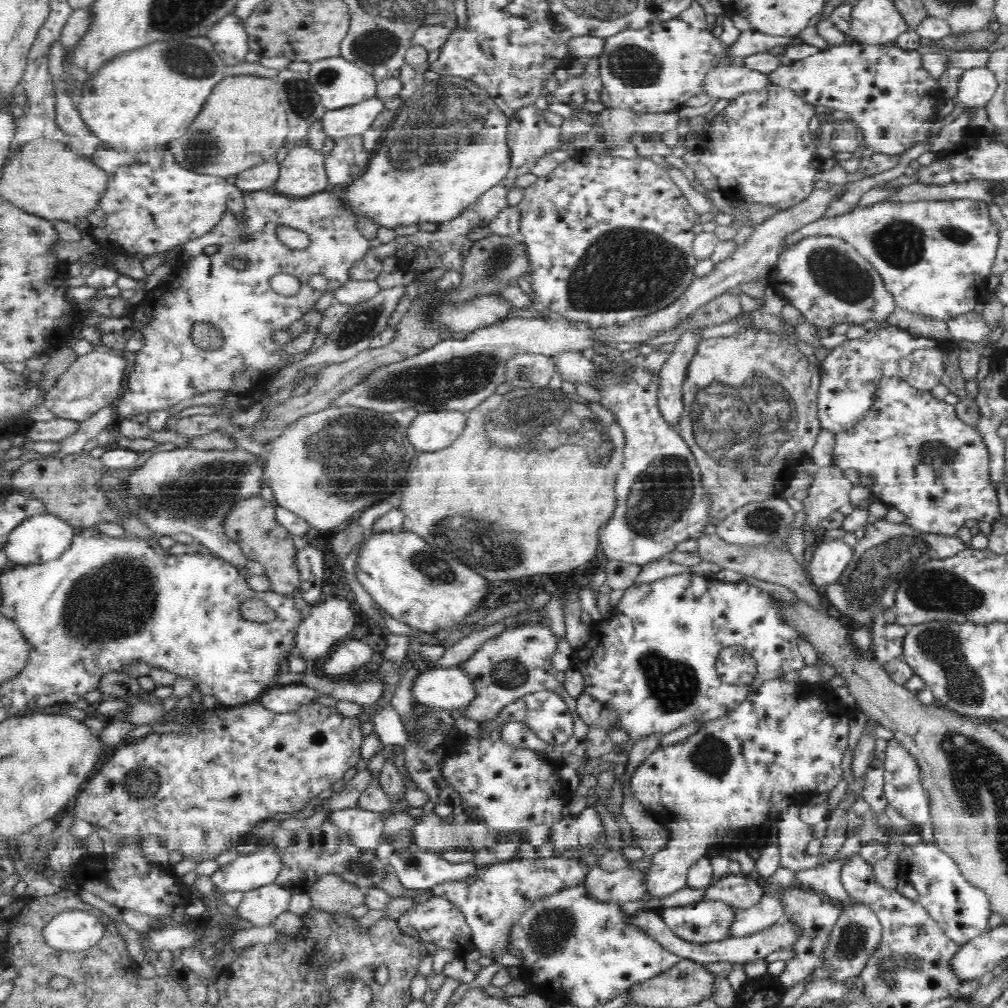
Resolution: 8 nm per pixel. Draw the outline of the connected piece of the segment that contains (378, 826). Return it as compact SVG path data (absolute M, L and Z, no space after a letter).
M356 806L331 811L327 820L347 830L354 844L362 850L375 851L380 843L387 840L383 834L382 814L379 812L367 811Z

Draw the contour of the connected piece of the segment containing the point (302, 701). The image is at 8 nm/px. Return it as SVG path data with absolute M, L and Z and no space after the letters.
M281 685L264 693L258 703L266 710L282 714L312 703L312 699L317 696L320 694L304 685Z

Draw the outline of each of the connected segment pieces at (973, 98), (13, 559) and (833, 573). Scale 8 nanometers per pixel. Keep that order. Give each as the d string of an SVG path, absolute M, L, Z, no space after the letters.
M986 68L965 71L958 82L956 102L967 108L985 108L997 89L995 76Z
M53 514L28 518L22 523L17 530L10 534L4 550L4 554L6 554L12 566L42 566L58 560L58 558L62 557L62 554L70 549L74 538L78 534L78 530Z
M832 538L826 542L817 541L816 552L810 561L812 584L815 588L823 588L837 580L852 560L854 550L843 538Z

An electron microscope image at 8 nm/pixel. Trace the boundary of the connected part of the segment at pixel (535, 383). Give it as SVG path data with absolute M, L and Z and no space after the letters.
M518 356L506 364L506 383L515 389L547 389L552 376L556 376L556 360L546 356Z

